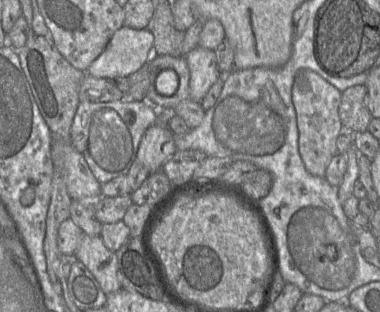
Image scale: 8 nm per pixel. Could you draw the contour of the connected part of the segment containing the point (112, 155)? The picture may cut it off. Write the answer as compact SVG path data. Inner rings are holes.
M80 101L70 129L71 143L85 158L92 174L100 184L127 175L136 158L145 131L159 121L159 109L148 102L90 102Z

